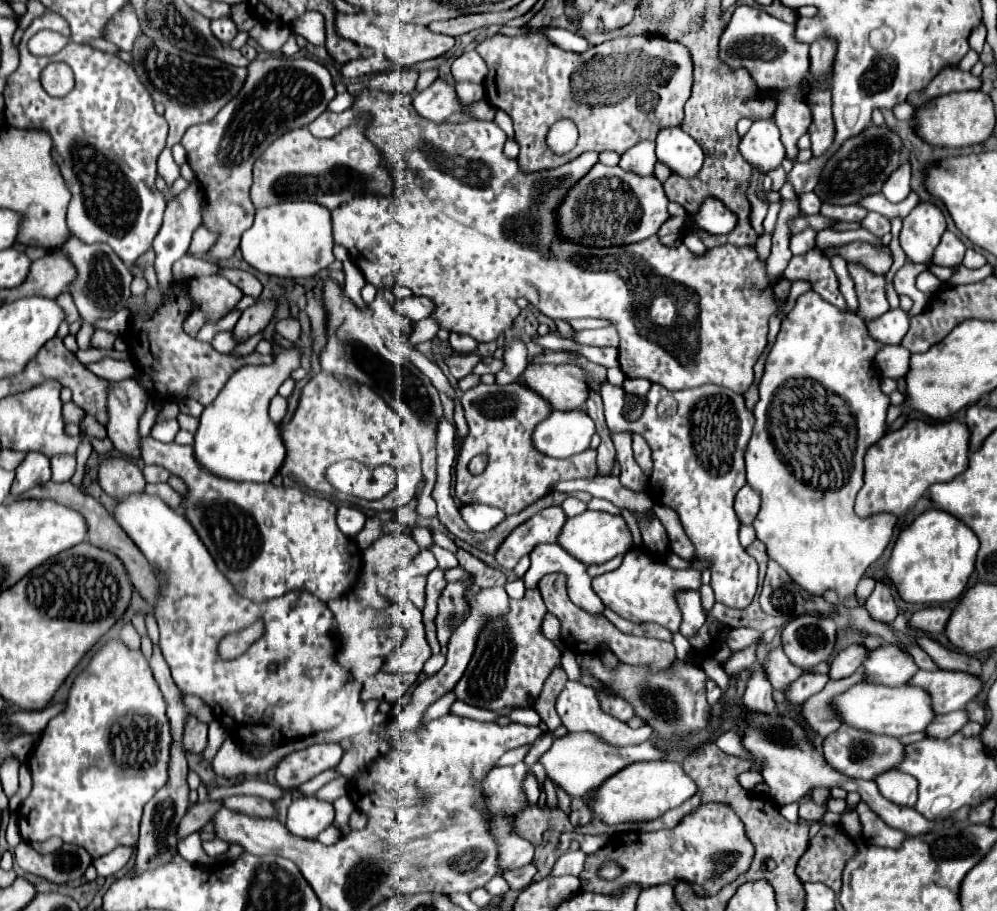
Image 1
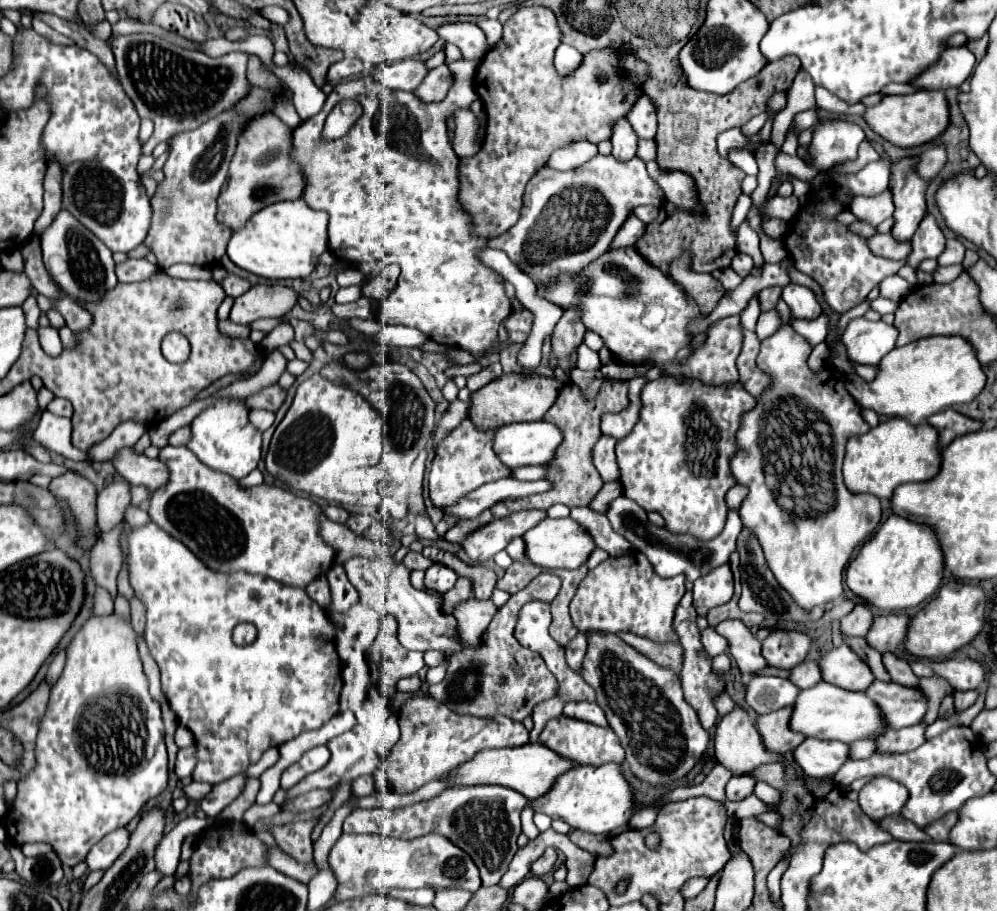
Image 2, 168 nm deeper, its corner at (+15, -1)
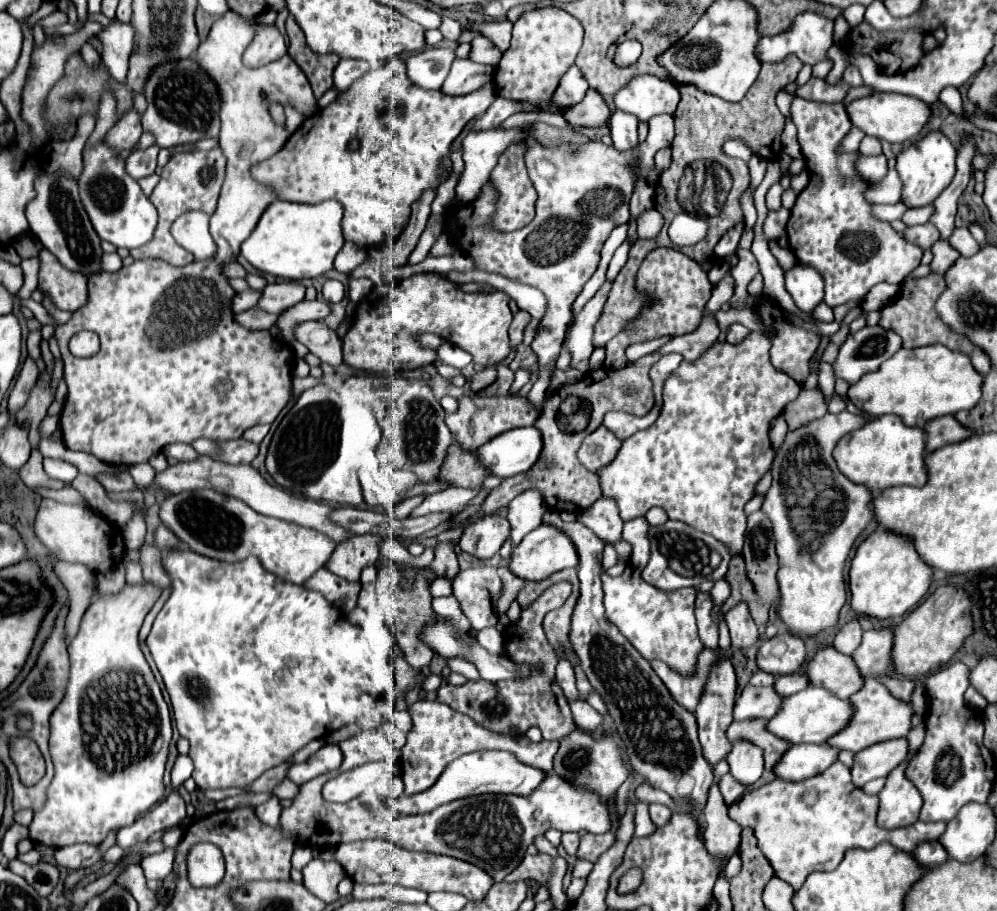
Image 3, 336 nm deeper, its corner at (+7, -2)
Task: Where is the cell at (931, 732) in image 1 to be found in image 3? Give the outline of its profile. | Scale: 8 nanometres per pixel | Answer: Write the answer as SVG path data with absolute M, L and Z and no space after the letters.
M906 738L886 740L864 748L854 756L854 766L850 768L852 784L862 788L874 778L888 776L900 764L900 760L904 760L904 756L908 756Z

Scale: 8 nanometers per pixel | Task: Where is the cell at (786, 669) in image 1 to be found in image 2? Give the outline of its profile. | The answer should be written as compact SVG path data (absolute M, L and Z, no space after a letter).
M728 619L716 625L716 633L728 639L730 643L730 655L736 659L740 673L754 675L762 669L766 669L766 659L760 653L760 641L744 627L738 619Z

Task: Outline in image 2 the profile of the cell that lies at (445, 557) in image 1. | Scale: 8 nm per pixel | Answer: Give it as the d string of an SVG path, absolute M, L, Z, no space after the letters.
M408 551L406 557L404 557L404 565L406 565L410 571L414 571L414 569L426 571L432 563L434 563L432 559L428 559L428 557L424 557L422 553L416 553L416 551Z

